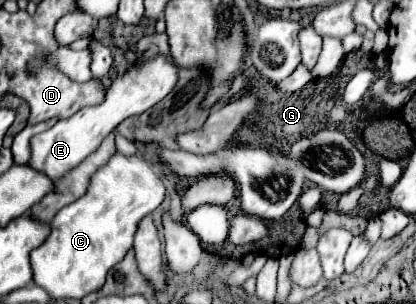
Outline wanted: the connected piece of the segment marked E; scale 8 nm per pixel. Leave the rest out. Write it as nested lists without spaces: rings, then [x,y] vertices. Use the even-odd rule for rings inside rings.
[[[156,55],[154,59],[146,63],[136,63],[124,71],[122,77],[114,79],[112,85],[106,89],[106,97],[98,105],[90,105],[74,113],[72,117],[58,121],[52,129],[36,135],[32,139],[32,159],[30,165],[38,171],[46,171],[48,177],[58,179],[72,171],[76,165],[80,165],[88,155],[92,155],[100,143],[128,117],[140,115],[160,103],[178,79],[178,65],[168,59],[166,55]]]

